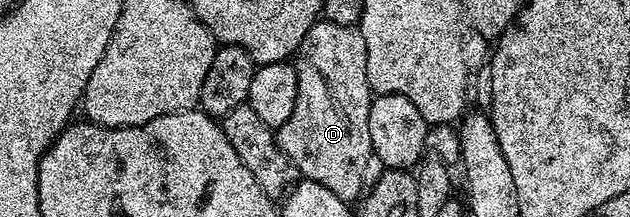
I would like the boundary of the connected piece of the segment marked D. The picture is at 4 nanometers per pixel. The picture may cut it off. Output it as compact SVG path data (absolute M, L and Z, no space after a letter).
M319 19L308 34L304 34L304 42L292 63L298 79L296 110L292 110L292 118L277 129L278 148L305 179L320 182L320 186L332 190L332 194L342 200L357 201L364 192L362 179L370 160L372 164L368 134L372 93L361 27L336 26L331 20Z

